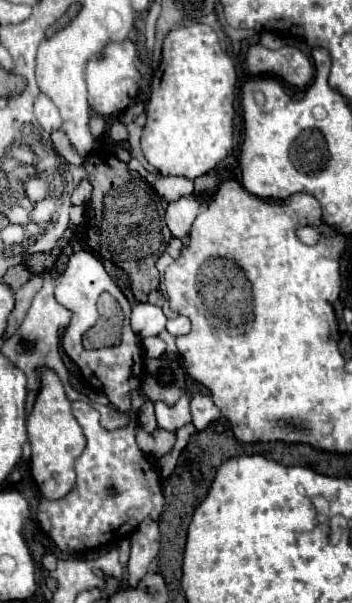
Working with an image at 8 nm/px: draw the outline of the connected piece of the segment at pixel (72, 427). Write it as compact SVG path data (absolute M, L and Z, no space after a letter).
M40 369L42 375L42 387L36 399L36 405L32 413L28 415L26 429L28 429L28 441L32 447L32 477L40 487L40 493L44 499L62 499L68 495L76 485L76 473L74 473L74 461L78 455L82 455L86 447L86 437L82 433L82 427L72 415L70 401L64 393L64 387L60 379L50 369Z

